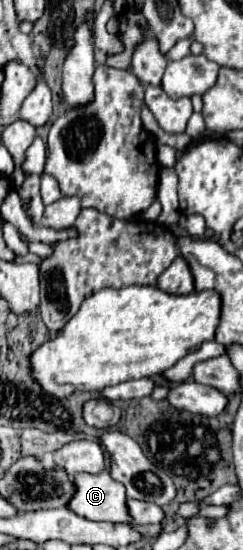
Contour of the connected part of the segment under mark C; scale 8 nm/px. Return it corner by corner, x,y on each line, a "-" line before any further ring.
107,470
103,474
77,474
75,494
67,508
87,520
107,520
107,522
131,522
127,518
123,484
115,482

